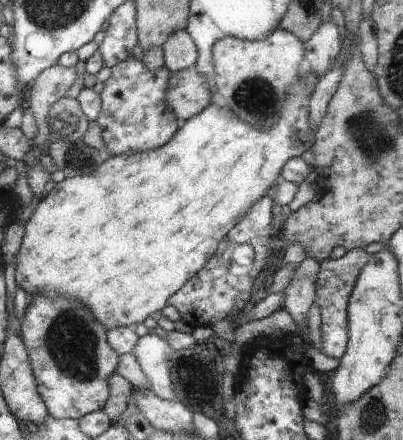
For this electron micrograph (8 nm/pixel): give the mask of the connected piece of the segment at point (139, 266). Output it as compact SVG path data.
M302 69L306 75L302 74L298 84L293 84L289 88L289 98L285 98L285 108L281 108L281 116L279 122L273 128L263 128L255 126L251 122L243 122L233 110L229 107L218 106L210 103L209 106L182 122L181 129L177 132L172 142L165 144L162 148L149 150L149 152L127 152L127 154L119 154L118 156L106 156L103 164L84 176L66 177L66 179L56 186L41 200L39 208L35 210L33 218L26 222L24 237L20 251L16 254L16 283L29 295L34 297L37 294L47 294L48 297L65 296L65 298L75 298L81 304L89 306L89 310L93 310L97 320L107 328L107 331L115 328L134 328L136 324L145 322L147 318L154 318L154 315L162 313L165 306L168 306L169 300L177 293L191 277L200 274L201 270L208 265L209 259L217 253L220 244L235 230L237 224L241 224L241 218L245 218L245 214L249 214L249 210L261 202L261 198L267 196L267 190L276 183L277 178L282 177L284 168L293 158L303 156L307 150L313 150L315 141L317 140L317 131L313 130L313 122L309 114L311 113L311 100L316 92L317 84L320 78L310 69Z

